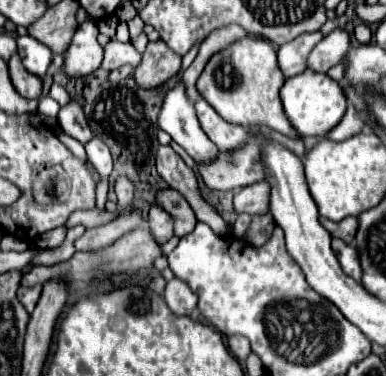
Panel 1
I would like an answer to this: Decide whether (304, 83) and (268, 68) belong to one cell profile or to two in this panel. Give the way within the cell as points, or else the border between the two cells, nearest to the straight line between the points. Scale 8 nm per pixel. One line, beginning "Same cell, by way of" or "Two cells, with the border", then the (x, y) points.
Two cells, with the border (285, 78), (285, 83), (284, 85), (282, 85), (282, 88), (279, 92), (280, 99), (287, 120), (290, 121), (292, 127), (298, 132), (298, 136)

